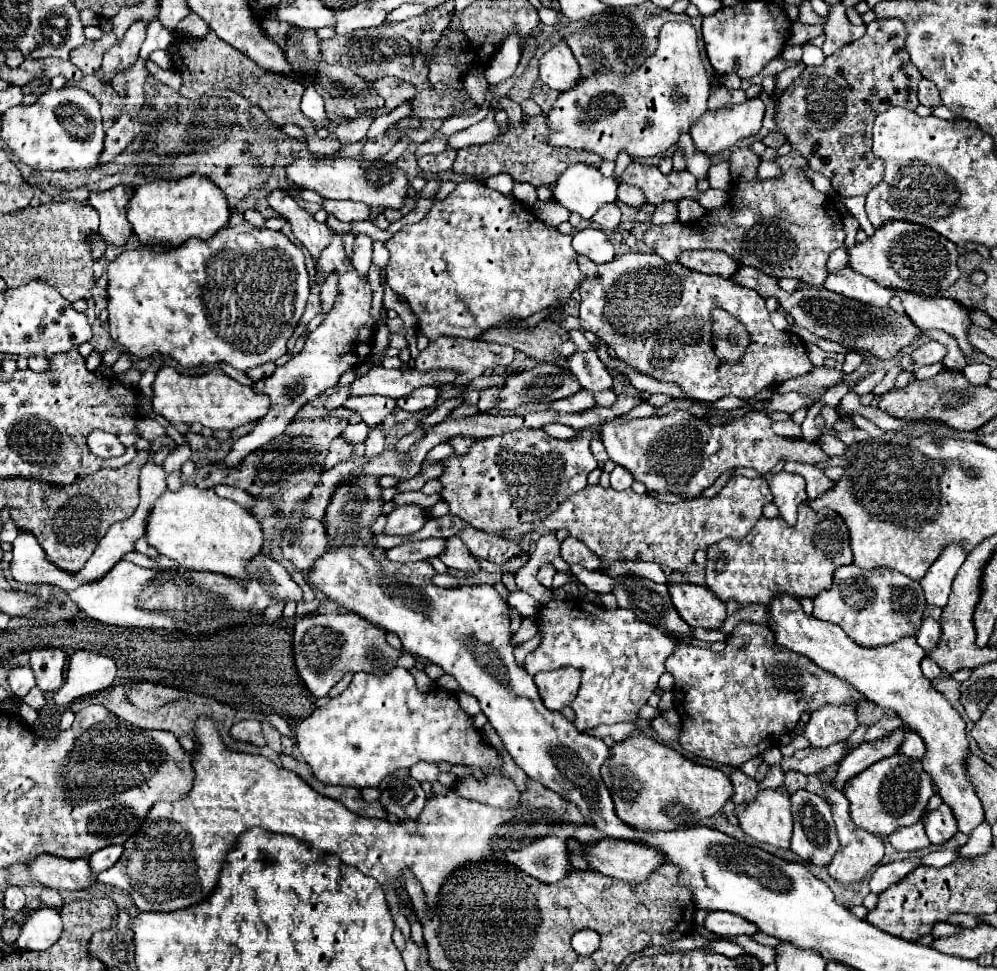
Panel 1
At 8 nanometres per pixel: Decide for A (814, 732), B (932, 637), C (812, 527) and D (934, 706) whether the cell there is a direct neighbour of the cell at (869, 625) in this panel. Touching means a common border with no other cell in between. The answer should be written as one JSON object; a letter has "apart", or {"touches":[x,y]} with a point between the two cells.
{"A":"apart","B":{"touches":[919,627]},"C":{"touches":[832,579]},"D":{"touches":[854,640]}}

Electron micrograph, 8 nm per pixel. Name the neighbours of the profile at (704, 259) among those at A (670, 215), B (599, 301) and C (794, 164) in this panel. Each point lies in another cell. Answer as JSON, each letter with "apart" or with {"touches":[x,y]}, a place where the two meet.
{"A":"apart","B":{"touches":[702,272]},"C":{"touches":[711,250]}}

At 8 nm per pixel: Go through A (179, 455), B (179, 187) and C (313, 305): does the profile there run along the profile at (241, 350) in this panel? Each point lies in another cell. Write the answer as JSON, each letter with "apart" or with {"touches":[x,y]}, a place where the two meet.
{"A":"apart","B":{"touches":[197,238]},"C":{"touches":[305,306]}}

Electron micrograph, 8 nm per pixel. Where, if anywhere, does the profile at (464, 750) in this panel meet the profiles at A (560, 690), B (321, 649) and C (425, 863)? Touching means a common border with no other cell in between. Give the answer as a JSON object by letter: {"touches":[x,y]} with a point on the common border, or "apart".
{"A":"apart","B":{"touches":[375,674]},"C":{"touches":[488,804]}}

